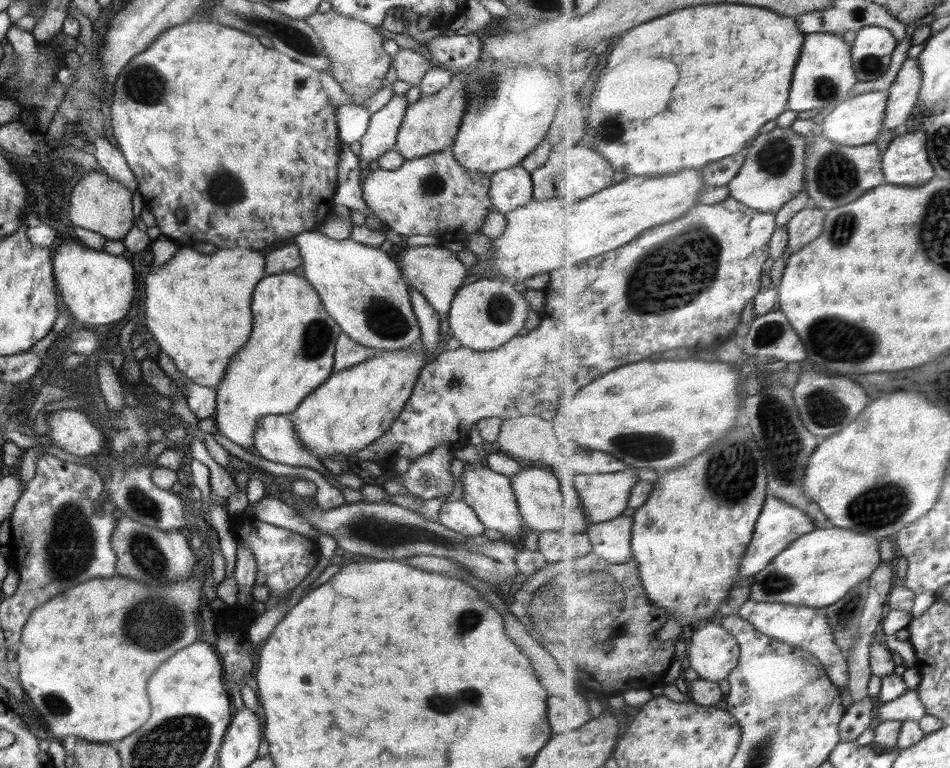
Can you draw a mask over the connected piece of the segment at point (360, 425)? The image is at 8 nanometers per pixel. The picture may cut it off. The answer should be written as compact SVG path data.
M420 342L416 343L414 347L396 351L376 350L374 358L340 372L334 371L318 388L303 398L296 410L288 413L287 417L291 419L297 437L308 452L315 454L320 459L335 454L351 457L355 452L364 450L389 430L391 424L401 415L420 371L427 363L426 354Z

